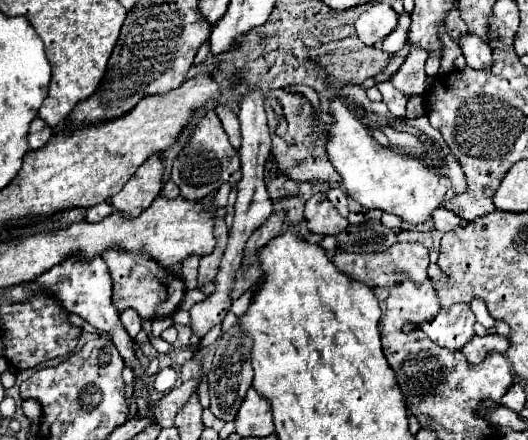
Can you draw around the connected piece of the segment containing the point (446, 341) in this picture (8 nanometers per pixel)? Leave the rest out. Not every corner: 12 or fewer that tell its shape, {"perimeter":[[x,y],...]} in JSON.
{"perimeter":[[468,304],[442,308],[422,324],[442,348],[462,350],[474,332]]}

